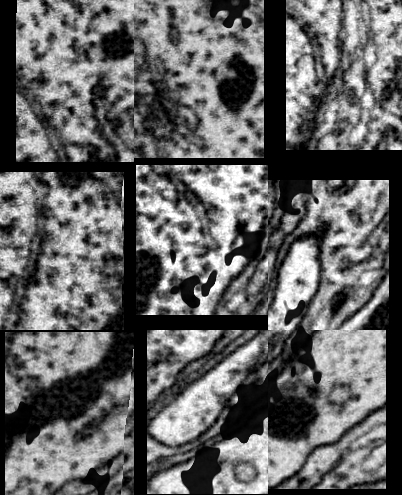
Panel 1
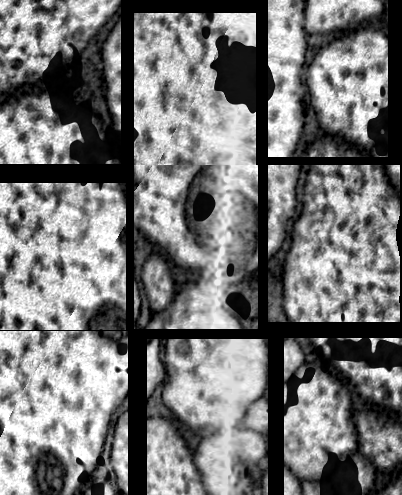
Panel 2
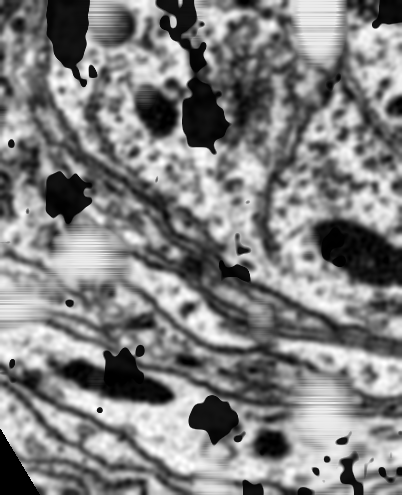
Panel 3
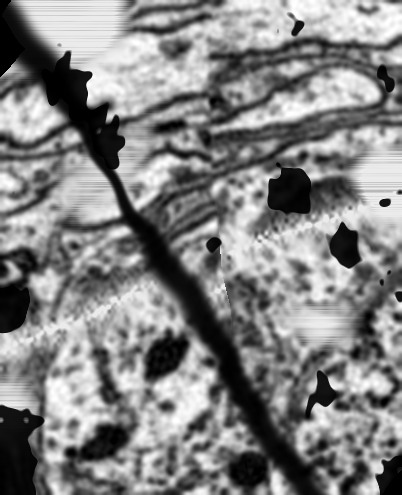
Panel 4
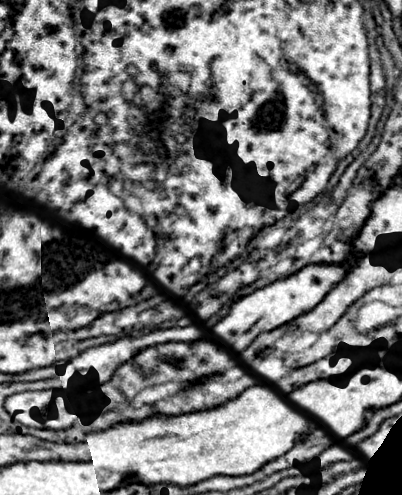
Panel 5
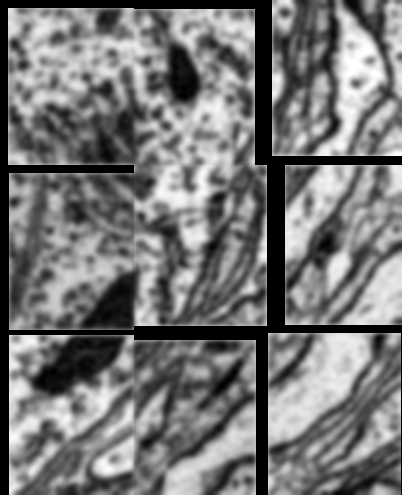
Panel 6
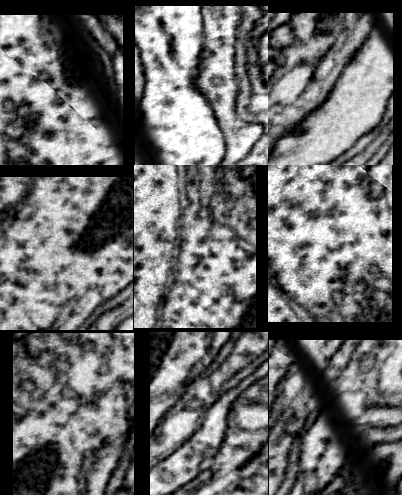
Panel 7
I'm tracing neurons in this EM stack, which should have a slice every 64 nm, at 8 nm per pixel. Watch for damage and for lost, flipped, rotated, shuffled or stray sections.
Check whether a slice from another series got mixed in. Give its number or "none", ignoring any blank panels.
2

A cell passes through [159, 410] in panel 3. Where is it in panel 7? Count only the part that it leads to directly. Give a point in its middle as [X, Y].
[356, 106]

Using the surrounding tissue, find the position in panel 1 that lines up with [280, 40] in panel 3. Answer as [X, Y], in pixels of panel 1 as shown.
[109, 107]

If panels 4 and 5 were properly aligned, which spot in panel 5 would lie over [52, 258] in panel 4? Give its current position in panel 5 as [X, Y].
[352, 235]

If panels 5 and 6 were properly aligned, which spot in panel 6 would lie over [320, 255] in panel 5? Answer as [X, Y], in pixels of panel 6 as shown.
[318, 136]

